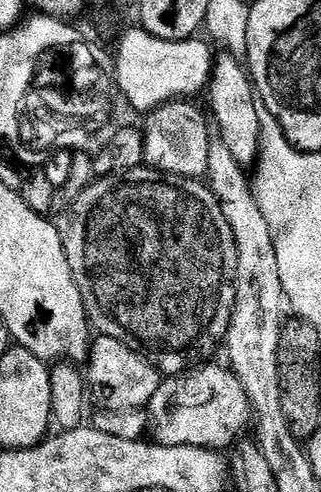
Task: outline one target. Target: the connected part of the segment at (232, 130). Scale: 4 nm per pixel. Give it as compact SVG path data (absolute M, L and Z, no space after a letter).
M235 56L222 57L216 57L213 62L209 83L212 114L210 117L213 122L213 117L215 117L215 122L219 125L218 141L223 142L225 148L229 148L229 152L233 154L233 160L247 168L256 161L259 155L261 124L258 122L258 112L260 107L257 105L257 95L253 89L253 83L248 71L241 65L240 59Z

